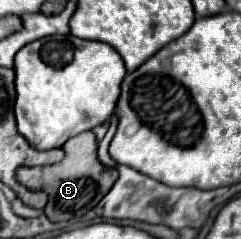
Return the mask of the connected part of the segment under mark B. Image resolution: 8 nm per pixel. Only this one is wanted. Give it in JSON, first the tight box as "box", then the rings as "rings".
{"box":[16,131,118,223],"rings":[[[92,131],[80,133],[78,137],[66,141],[62,149],[66,155],[60,163],[54,163],[48,167],[18,167],[16,169],[16,179],[20,183],[22,179],[26,179],[24,185],[28,185],[28,189],[42,189],[48,193],[48,205],[44,207],[44,213],[54,223],[82,217],[86,211],[90,211],[92,207],[100,203],[100,199],[110,191],[110,187],[118,179],[118,173],[114,169],[108,169],[98,161],[98,155],[96,155],[98,143]]]}

